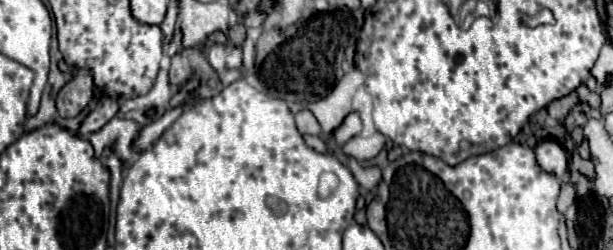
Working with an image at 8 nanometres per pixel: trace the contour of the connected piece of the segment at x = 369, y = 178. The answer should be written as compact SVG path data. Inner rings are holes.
M355 160L349 162L349 168L355 176L355 180L361 184L361 188L365 190L373 190L379 182L381 182L381 170L377 166L371 166L371 168L361 168Z

